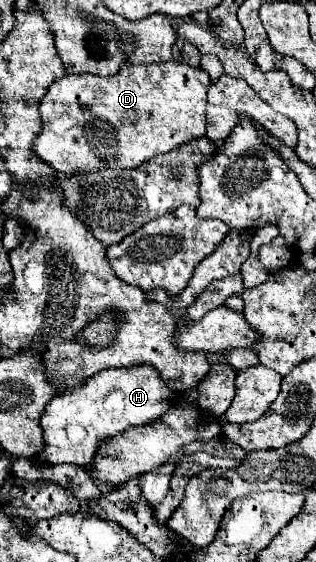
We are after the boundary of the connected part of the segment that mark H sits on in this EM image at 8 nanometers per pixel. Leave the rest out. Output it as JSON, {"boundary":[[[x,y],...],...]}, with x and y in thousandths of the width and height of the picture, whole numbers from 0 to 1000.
{"boundary":[[[418,649],[380,657],[329,657],[278,671],[253,692],[215,692],[209,699],[177,703],[127,742],[139,767],[139,799],[114,817],[158,827],[177,824],[234,824],[278,831],[316,792],[316,785],[386,770],[405,760],[462,756],[468,749],[500,746],[551,717],[551,699],[525,689],[506,664],[481,649]]]}

